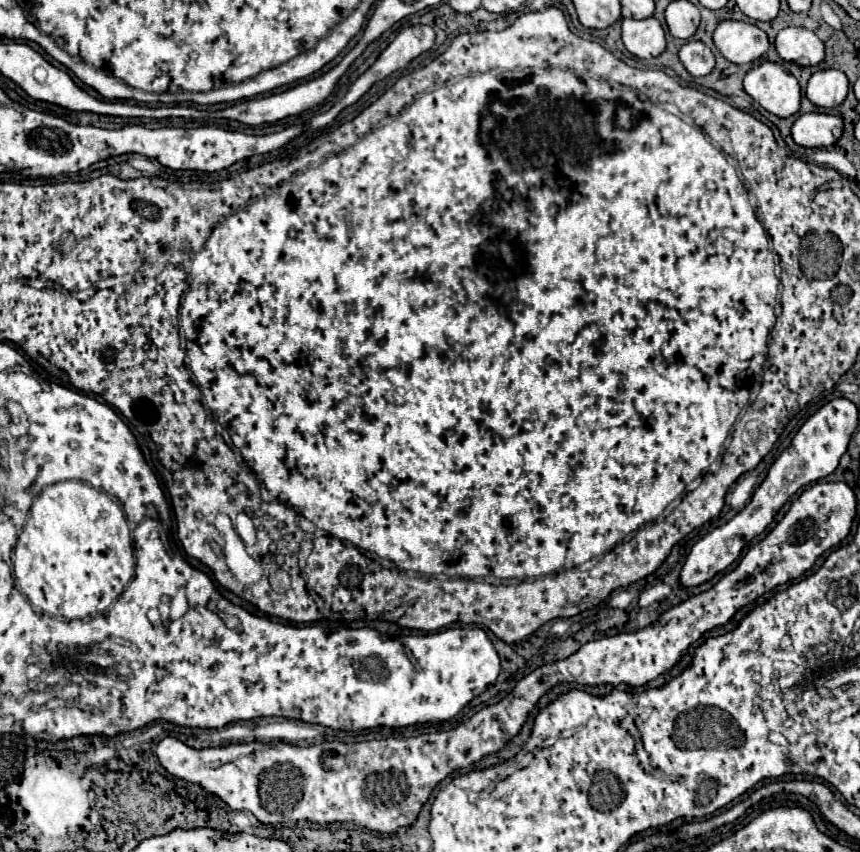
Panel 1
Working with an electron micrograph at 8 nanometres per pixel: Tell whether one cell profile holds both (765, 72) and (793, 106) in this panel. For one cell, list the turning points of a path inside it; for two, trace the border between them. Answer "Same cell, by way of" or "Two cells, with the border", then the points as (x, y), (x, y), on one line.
Same cell, by way of (776, 92)

